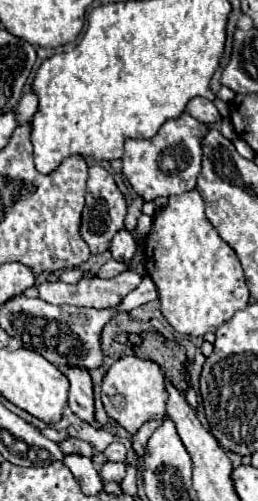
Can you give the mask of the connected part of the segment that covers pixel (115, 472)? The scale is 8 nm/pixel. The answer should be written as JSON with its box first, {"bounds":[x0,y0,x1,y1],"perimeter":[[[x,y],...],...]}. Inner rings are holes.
{"bounds":[99,462,125,482],"perimeter":[[[107,462],[101,466],[99,476],[103,478],[103,482],[121,482],[125,478],[125,464],[123,462]]]}

